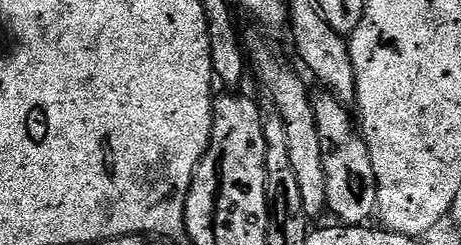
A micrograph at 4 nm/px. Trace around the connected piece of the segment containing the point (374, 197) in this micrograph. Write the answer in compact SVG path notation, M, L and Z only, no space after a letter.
M315 92L312 97L316 111L316 131L320 131L320 147L324 153L326 204L329 212L334 212L339 217L335 218L343 226L366 225L369 217L373 218L378 211L378 192L372 159L368 155L366 142L356 132L351 110L349 113L342 106L345 104L333 92L330 93Z

